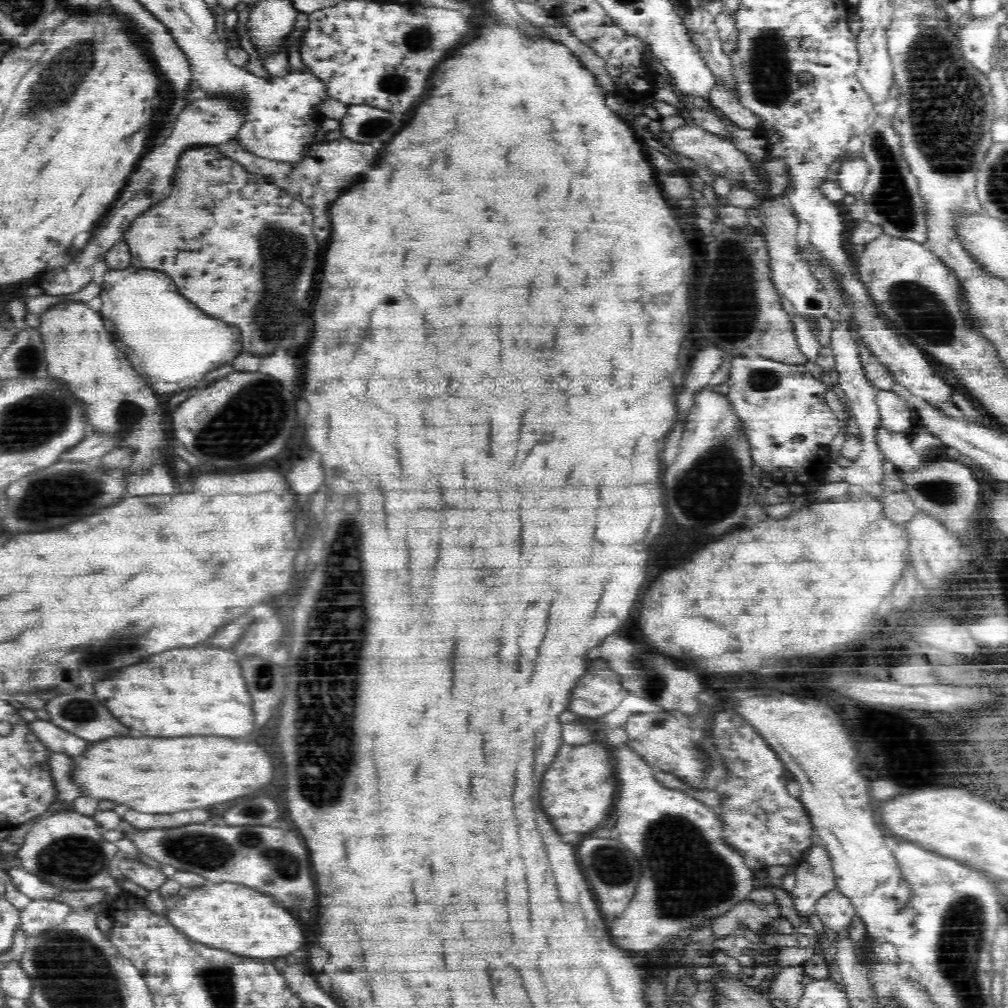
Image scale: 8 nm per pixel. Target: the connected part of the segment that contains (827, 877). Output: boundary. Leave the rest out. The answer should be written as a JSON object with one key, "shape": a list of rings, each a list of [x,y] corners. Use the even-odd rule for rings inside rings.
{"shape":[[[816,842],[807,851],[795,873],[796,882],[790,892],[791,898],[801,915],[810,915],[818,898],[836,886],[833,862],[825,846]]]}

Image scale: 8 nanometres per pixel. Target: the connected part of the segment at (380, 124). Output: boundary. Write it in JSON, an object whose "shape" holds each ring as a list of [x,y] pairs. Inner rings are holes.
{"shape":[[[366,104],[348,105],[346,114],[339,122],[342,136],[374,148],[382,148],[384,142],[388,142],[394,132],[402,128],[402,122],[394,114]]]}

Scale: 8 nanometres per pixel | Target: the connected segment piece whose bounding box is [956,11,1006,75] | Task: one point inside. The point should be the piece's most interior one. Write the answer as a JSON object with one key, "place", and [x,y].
{"place":[977,40]}

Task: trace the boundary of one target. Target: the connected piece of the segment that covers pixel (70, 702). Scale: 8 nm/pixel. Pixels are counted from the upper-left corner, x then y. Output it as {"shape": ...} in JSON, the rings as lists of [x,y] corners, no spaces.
{"shape":[[[82,690],[50,700],[46,710],[54,724],[86,740],[106,740],[130,732],[130,728],[124,726],[94,694]]]}

